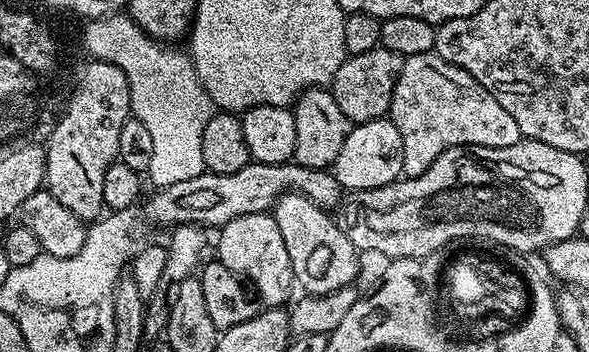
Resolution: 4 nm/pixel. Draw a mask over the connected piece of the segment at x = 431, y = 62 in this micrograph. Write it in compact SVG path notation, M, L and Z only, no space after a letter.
M433 52L412 56L402 63L402 71L392 92L388 115L396 124L402 141L402 172L407 178L420 176L448 148L457 146L487 146L508 148L508 144L523 141L516 120L504 112L500 100L484 88L468 72L456 64L448 64Z

